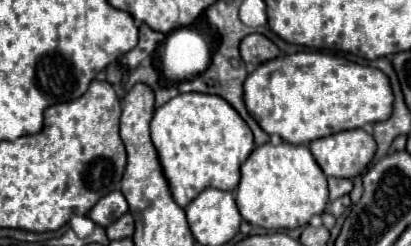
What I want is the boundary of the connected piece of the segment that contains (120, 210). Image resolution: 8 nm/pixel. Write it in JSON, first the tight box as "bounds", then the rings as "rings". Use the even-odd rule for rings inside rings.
{"bounds":[89,190,129,228],"rings":[[[115,190],[115,192],[103,196],[103,198],[93,206],[93,210],[89,212],[89,218],[91,218],[95,224],[99,224],[99,226],[105,228],[105,226],[109,226],[111,222],[115,222],[117,218],[121,218],[121,216],[127,214],[127,212],[129,212],[129,204],[127,204],[125,196],[123,196],[119,190]]]}

